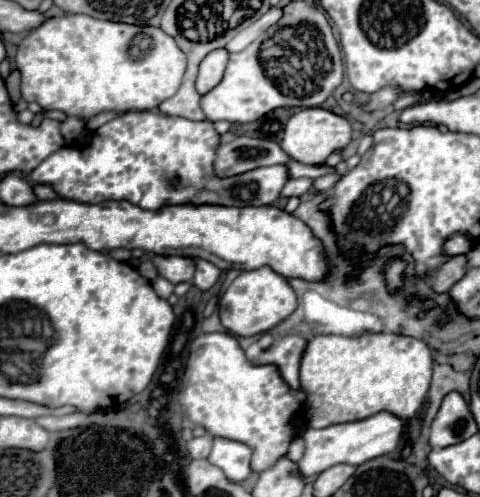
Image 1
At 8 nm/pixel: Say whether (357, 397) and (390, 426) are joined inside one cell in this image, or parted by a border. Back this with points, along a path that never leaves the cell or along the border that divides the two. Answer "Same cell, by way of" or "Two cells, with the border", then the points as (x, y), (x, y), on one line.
Two cells, with the border (307, 427), (324, 428), (340, 423), (361, 421), (361, 418), (372, 417), (373, 414), (381, 412), (395, 414), (396, 417), (403, 418), (408, 423)

